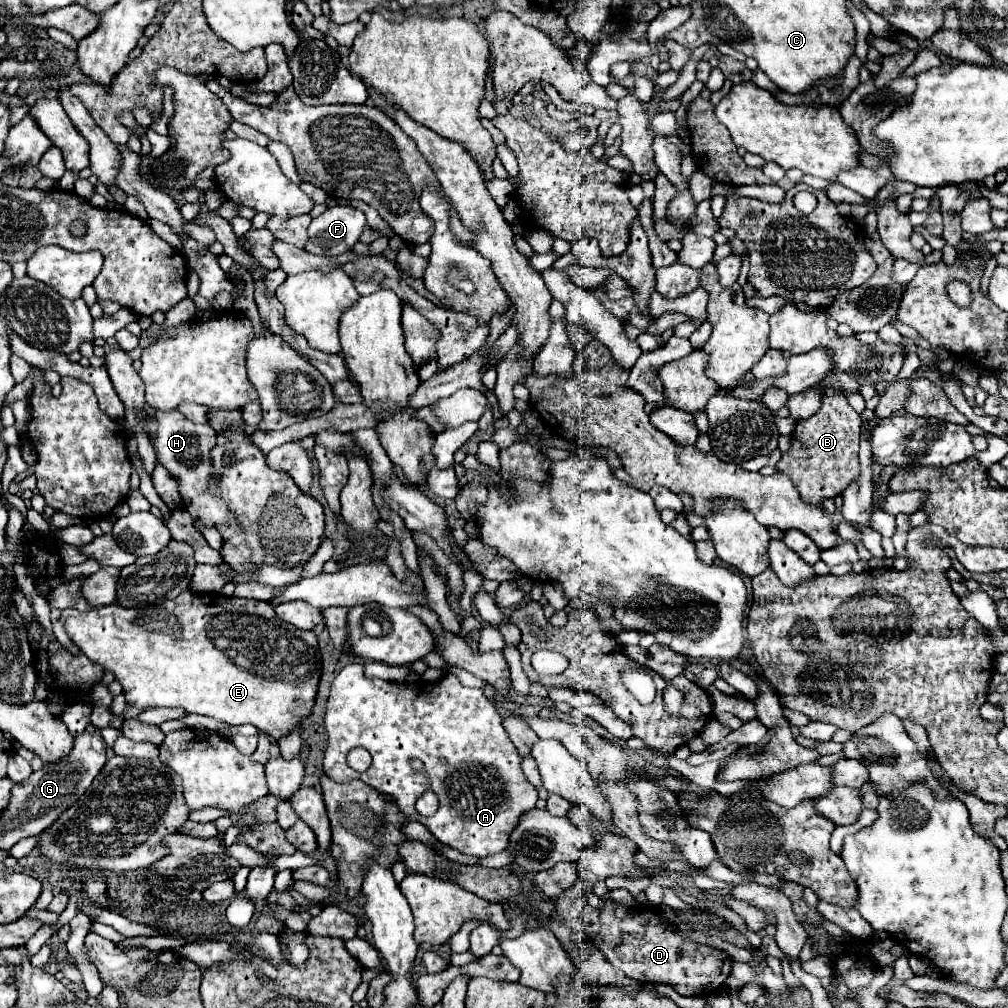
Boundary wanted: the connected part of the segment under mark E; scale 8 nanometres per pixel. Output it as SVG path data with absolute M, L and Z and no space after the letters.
M186 589L176 599L164 601L158 607L124 609L112 603L92 607L86 613L64 609L60 623L72 643L92 663L114 673L130 707L178 707L186 713L208 715L228 725L250 723L274 741L284 737L312 711L320 679L318 639L312 631L298 631L278 619L274 607L268 607L268 603Z

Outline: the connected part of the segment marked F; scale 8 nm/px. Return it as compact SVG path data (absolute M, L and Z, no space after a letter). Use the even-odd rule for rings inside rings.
M328 207L320 217L312 219L308 225L310 243L306 251L324 257L336 257L352 249L364 231L366 219L364 213L352 207Z

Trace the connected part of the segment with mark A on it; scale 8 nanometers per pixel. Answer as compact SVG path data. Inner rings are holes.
M362 663L346 665L330 687L330 697L326 703L324 729L328 733L328 745L324 751L324 773L332 775L336 781L360 779L376 791L388 795L400 809L402 815L420 821L430 833L444 845L474 857L486 857L500 853L508 847L510 831L518 823L518 815L528 811L538 801L536 787L528 783L520 769L520 753L512 747L506 731L502 731L502 717L494 703L484 695L482 689L464 687L456 675L448 673L440 681L412 681L394 683L382 679L368 679L362 675ZM354 747L364 747L372 755L372 765L368 771L354 771L346 755ZM418 757L424 763L424 773L410 767L410 759ZM438 757L444 757L448 765L440 765ZM430 787L438 795L438 811L432 817L422 817L416 813L414 803Z

